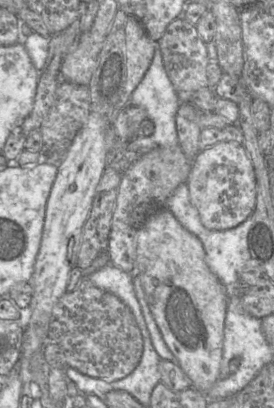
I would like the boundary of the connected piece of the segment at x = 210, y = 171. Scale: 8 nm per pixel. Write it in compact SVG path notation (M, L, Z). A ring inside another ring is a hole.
M219 142L199 151L192 162L187 185L190 200L204 227L224 231L248 219L256 204L256 178L253 164L243 144Z

